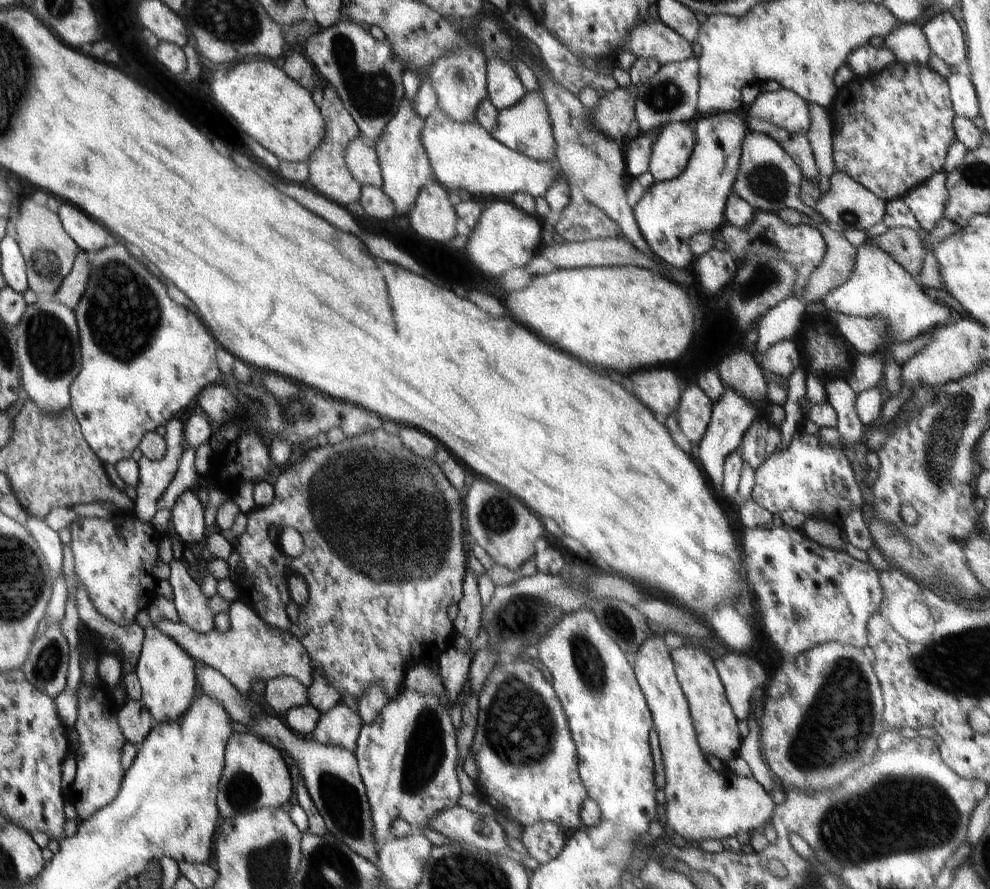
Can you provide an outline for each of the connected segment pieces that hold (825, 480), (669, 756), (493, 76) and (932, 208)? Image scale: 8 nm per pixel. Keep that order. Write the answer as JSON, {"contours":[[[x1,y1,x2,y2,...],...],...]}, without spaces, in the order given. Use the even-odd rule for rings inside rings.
{"contours":[[[800,424,789,445,772,453,755,470,751,497,770,514,794,509,807,518,826,519,840,528,848,512,865,506,862,488,856,482,845,450,821,445,817,435,809,435]],[[660,632,647,638,642,643,642,646,636,652,633,669,636,680,648,703,653,724,659,734,659,743,664,761,665,789,663,791,666,795,664,805,666,806,668,824,686,840,696,840,698,842,711,838,722,841,723,838,735,837,739,832,755,833,765,824,768,824,776,806,772,801,772,797,770,797,770,793,767,793,756,782,754,777,739,776,731,770,724,773,716,772,710,765,711,761,706,760,700,750,688,701,678,682,668,645,666,645]],[[499,57,487,60,488,100,499,110,513,107,527,90,514,69]],[[944,170,933,174,926,182,914,187,902,200,912,210,923,232,933,231,945,216,944,207,949,199]]]}

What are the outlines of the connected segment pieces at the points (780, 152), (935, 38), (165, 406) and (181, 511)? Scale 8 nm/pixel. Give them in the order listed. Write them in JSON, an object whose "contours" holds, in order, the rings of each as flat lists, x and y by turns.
{"contours":[[[748,130,743,138,741,157,732,190,757,211,777,213,783,208,794,208,806,214,812,220,827,224,829,228,844,235,844,230,838,224,828,222,824,216,813,207,806,206,799,197,800,183,804,178,795,160,771,136,760,131]],[[943,10,921,27,931,51,946,64,968,74,967,40,964,30,950,11]],[[105,246,98,252,91,253,89,258,90,278,88,284,78,306,73,310,77,318,79,328,79,343,81,348,81,369,78,376,69,386,71,396,70,409,75,414,78,424,81,426,84,440,88,446,99,456,103,464,116,464,119,460,133,458,133,452,138,448,139,442,144,434,148,431,155,431,158,426,164,426,176,412,180,412,182,408,188,406,197,394,204,388,212,386,220,382,221,372,217,365,216,342,210,336,210,332,206,330,206,326,184,306,178,306,176,302,172,302,166,294,166,286,156,280,142,264,138,264,122,246]],[[185,490,171,508,171,520,176,535,184,547,190,548,204,540,205,511,202,509,195,490]]]}

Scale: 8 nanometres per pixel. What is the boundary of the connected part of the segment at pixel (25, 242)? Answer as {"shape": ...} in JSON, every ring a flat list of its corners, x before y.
{"shape":[[21,198,16,230,17,243,25,260,28,286,39,299,46,300,54,296,61,287,62,281,73,267,80,248,68,236,58,215,44,206,39,206,32,198]]}

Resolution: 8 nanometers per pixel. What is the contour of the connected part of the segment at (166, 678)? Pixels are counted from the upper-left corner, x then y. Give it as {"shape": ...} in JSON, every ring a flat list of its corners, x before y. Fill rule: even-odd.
{"shape":[[154,624,144,629,135,673,141,684,142,704,152,715,154,724,180,719,196,694,195,660]]}

